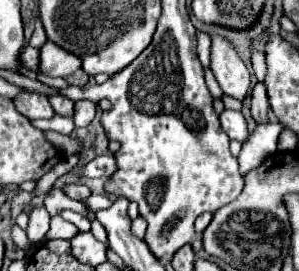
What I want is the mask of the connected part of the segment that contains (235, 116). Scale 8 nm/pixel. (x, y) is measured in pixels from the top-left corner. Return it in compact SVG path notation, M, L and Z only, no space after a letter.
M225 110L225 112L219 116L219 120L221 120L221 126L223 126L223 130L227 132L227 136L229 136L231 140L237 140L237 142L241 142L241 144L247 142L249 130L247 130L247 122L245 122L245 118L243 118L241 112Z

